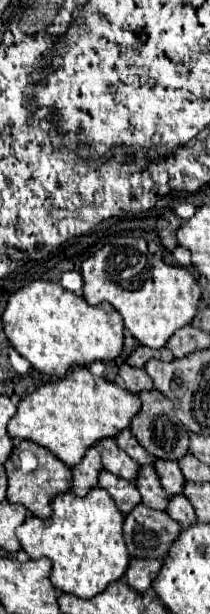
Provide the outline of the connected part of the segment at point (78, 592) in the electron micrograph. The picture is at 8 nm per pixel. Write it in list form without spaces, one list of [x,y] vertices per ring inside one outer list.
[[[90,488],[84,498],[64,492],[52,498],[54,514],[46,520],[28,516],[20,528],[16,528],[18,542],[30,558],[50,558],[52,572],[50,582],[68,594],[80,598],[92,598],[100,594],[110,582],[118,580],[128,566],[128,550],[122,538],[124,514],[112,504],[112,498],[104,488]]]

